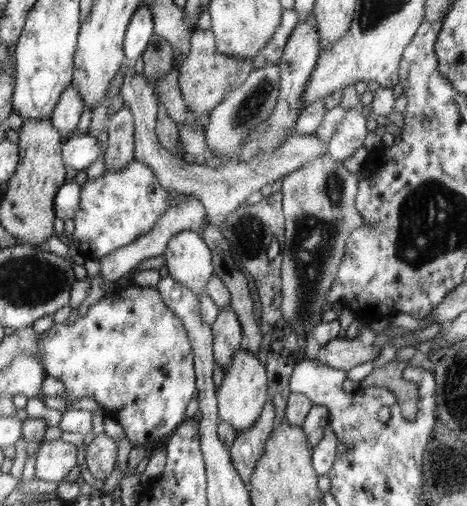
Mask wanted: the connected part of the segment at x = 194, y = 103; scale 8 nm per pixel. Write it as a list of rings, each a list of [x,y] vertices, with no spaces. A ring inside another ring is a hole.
[[[196,29],[189,37],[189,52],[183,57],[178,72],[179,88],[185,106],[196,115],[209,115],[221,102],[224,102],[230,91],[242,87],[242,84],[253,72],[250,60],[238,60],[224,55],[216,49],[216,36],[212,30]]]

